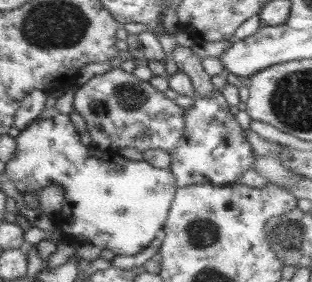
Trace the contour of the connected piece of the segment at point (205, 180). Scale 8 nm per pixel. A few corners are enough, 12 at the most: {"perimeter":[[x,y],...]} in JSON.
{"perimeter":[[216,81],[184,109],[176,187],[228,186],[253,164]]}

